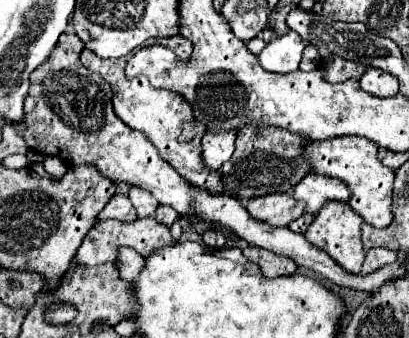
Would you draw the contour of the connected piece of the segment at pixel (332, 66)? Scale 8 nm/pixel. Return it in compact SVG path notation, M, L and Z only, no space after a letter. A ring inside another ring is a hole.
M332 55L332 61L320 63L320 67L324 71L324 79L328 79L330 83L340 83L340 81L346 81L350 77L360 79L360 75L366 71L364 65L340 59L338 55Z

